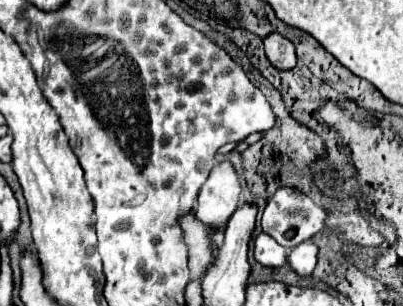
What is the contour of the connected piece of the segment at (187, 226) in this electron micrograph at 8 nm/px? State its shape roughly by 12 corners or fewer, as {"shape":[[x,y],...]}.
{"shape":[[179,216],[191,280],[201,280],[215,256],[219,230]]}

